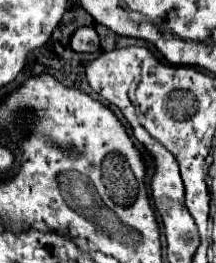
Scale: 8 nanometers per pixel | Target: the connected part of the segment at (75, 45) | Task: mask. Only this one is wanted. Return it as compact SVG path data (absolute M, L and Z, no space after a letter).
M79 27L71 37L71 49L79 53L95 53L99 51L99 35L93 27Z

